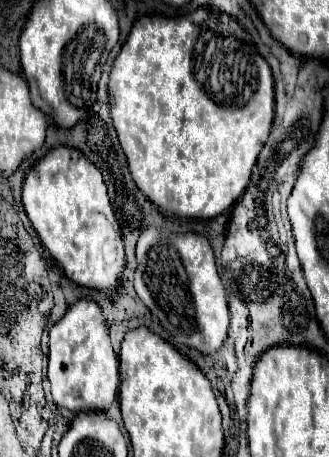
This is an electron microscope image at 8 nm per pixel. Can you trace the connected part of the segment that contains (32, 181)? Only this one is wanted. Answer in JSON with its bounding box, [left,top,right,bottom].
[22,146,126,298]

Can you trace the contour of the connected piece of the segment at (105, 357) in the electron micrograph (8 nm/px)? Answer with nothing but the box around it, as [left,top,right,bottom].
[48,300,120,412]

